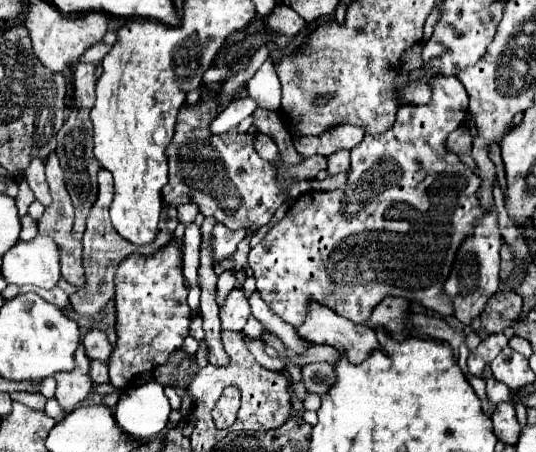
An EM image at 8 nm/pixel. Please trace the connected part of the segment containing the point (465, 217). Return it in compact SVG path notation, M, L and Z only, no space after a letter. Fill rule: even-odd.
M437 75L433 81L433 97L427 105L401 105L393 129L381 135L367 133L365 139L351 149L349 177L343 187L335 191L307 191L301 195L263 241L251 249L249 267L253 269L257 291L283 321L293 327L301 325L309 297L331 305L341 317L361 325L373 307L389 295L415 299L441 315L453 313L453 305L443 293L443 283L461 241L473 231L475 219L481 215L477 201L479 177L467 169L457 155L443 147L447 135L465 121L467 103L469 97L461 81Z

